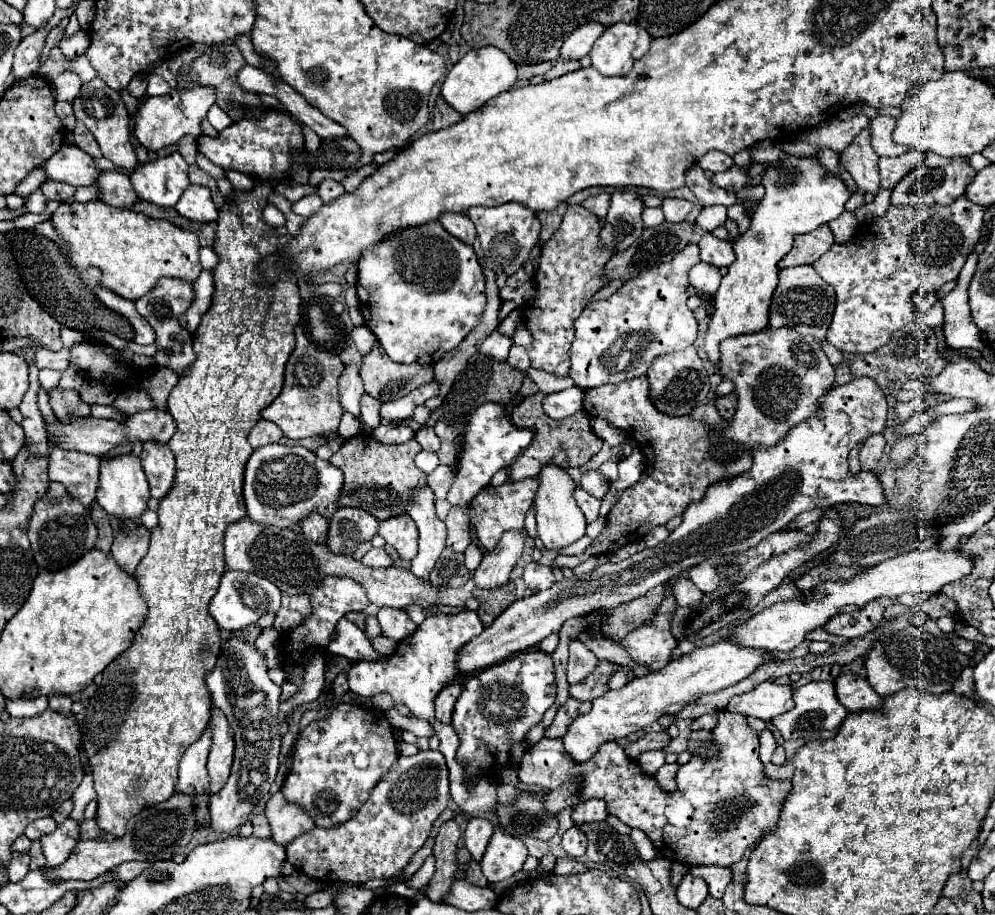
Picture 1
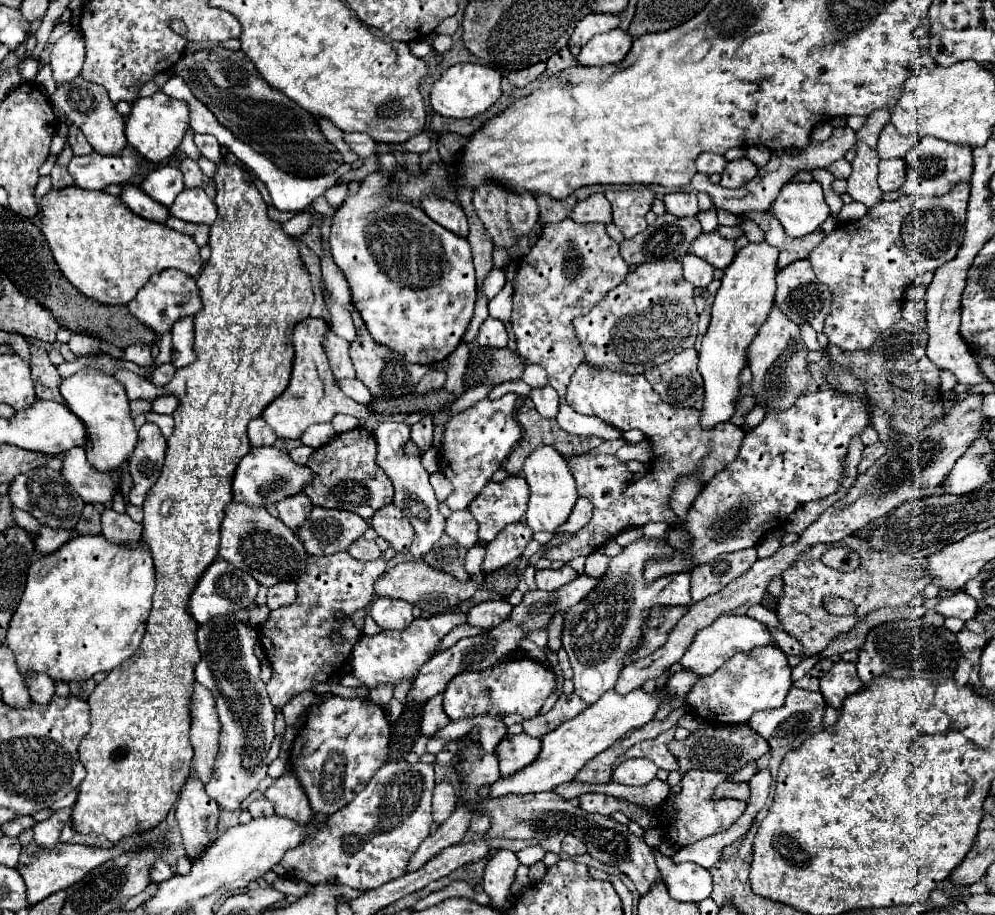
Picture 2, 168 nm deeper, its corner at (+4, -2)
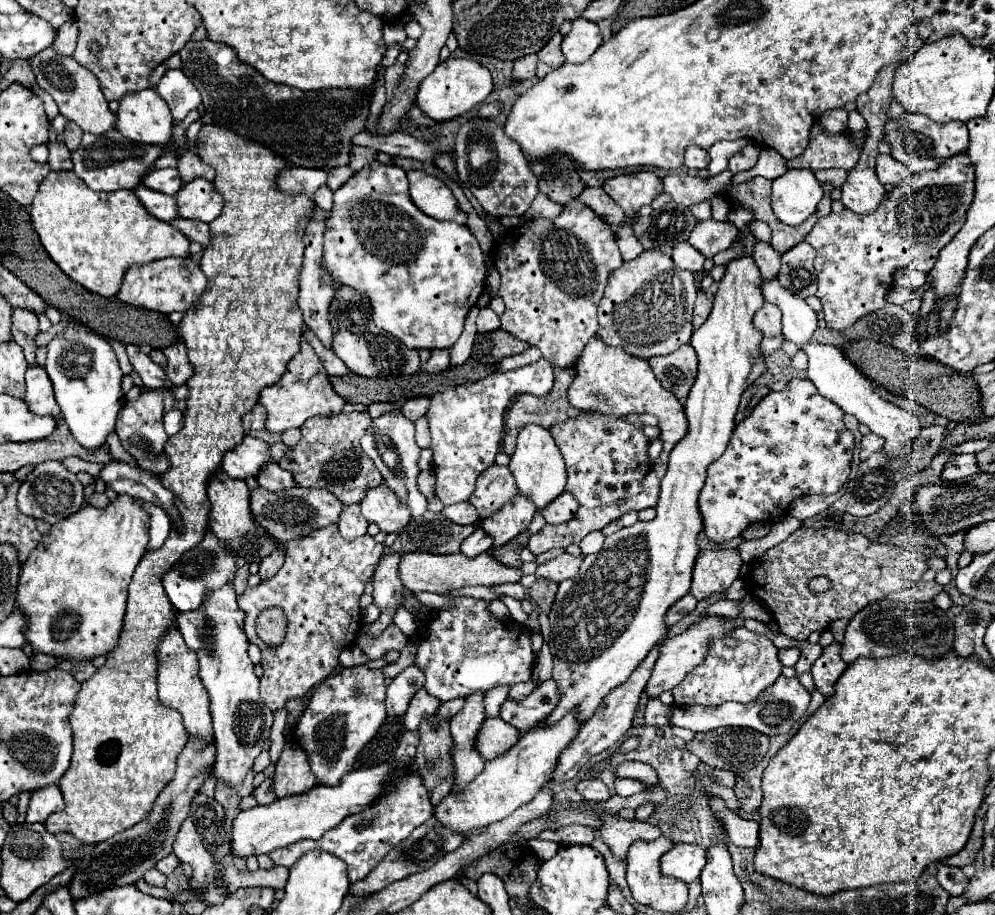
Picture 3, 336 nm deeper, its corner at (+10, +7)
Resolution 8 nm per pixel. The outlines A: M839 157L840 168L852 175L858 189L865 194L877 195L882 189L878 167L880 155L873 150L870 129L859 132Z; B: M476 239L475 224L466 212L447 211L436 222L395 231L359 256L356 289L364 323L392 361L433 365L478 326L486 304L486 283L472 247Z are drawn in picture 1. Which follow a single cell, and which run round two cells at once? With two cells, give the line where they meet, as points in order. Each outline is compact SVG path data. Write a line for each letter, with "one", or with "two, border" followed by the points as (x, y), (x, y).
A: one
B: two, border (438, 219), (438, 222), (448, 232), (471, 246)

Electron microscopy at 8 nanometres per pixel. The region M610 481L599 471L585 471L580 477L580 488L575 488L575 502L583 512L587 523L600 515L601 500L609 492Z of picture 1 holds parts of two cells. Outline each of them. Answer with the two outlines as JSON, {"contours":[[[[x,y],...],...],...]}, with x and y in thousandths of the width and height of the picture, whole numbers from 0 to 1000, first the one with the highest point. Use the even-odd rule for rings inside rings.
{"contours":[[[[588,515],[583,521],[583,533],[596,541],[596,543],[605,546],[608,540],[612,538],[613,526],[602,515]]],[[[578,533],[577,544],[582,556],[586,560],[590,572],[595,572],[595,569],[597,570],[598,567],[601,567],[600,565],[603,563],[604,553],[603,545],[596,543],[596,541],[593,541],[593,539],[590,539],[585,533]]]]}

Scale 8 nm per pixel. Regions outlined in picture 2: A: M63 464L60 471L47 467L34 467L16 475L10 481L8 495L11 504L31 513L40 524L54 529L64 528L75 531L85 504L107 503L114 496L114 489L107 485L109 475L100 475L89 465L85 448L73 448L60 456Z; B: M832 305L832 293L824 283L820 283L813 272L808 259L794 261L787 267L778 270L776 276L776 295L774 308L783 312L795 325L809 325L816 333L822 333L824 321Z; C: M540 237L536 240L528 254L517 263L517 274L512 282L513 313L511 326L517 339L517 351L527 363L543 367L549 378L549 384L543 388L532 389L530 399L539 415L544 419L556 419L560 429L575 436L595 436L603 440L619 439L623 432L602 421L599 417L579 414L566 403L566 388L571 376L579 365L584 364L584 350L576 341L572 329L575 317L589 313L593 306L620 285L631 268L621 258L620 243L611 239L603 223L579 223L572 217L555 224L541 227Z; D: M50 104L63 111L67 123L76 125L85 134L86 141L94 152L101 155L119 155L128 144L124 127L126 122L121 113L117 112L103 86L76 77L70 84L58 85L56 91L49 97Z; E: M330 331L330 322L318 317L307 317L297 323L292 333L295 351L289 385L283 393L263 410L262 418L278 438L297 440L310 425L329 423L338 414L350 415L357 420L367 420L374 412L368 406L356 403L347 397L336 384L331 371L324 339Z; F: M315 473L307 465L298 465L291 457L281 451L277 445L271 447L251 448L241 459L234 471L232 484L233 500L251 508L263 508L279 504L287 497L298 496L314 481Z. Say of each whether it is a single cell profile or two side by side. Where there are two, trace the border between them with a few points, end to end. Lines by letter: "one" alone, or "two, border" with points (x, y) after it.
A: two, border (59, 471), (58, 473), (85, 503)
B: one
C: two, border (547, 384), (559, 396), (556, 418)
D: one
E: one
F: one

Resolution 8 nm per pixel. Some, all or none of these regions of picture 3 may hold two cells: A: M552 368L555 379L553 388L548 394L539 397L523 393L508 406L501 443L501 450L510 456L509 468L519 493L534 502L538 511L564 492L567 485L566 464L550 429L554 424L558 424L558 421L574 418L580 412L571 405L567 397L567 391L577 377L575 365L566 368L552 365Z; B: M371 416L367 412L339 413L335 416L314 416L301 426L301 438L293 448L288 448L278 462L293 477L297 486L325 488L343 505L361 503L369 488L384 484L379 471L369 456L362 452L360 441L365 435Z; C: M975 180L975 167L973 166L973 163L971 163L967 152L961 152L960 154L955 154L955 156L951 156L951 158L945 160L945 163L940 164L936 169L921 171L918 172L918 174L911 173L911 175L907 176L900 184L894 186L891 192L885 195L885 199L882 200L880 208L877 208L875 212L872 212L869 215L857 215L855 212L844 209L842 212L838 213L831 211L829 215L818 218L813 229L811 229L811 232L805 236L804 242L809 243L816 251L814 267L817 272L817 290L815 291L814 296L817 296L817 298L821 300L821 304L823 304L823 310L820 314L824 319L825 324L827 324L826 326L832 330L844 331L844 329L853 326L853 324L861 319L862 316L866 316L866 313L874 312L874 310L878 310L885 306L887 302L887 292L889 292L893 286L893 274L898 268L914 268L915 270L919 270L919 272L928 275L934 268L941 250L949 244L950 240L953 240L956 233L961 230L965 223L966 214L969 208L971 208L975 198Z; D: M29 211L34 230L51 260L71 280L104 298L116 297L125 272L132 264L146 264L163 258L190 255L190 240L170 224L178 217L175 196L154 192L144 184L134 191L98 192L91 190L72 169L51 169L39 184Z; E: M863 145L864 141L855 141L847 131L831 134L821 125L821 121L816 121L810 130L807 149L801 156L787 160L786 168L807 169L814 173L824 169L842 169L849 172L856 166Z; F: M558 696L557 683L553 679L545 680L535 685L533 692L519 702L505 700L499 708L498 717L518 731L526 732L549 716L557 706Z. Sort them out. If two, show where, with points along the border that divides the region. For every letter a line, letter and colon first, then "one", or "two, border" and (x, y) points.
A: two, border (549, 429), (536, 423), (525, 425), (517, 434), (510, 457)
B: one
C: one
D: two, border (134, 190), (136, 197), (150, 213), (169, 223)
E: one
F: one

